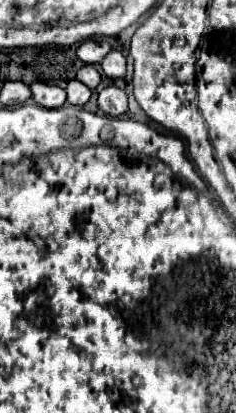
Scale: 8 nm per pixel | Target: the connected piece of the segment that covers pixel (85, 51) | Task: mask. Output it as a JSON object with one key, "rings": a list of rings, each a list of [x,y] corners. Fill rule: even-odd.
{"rings":[[[87,39],[77,49],[77,55],[81,61],[85,61],[89,65],[97,65],[107,57],[109,51],[111,51],[111,45],[105,39]]]}

